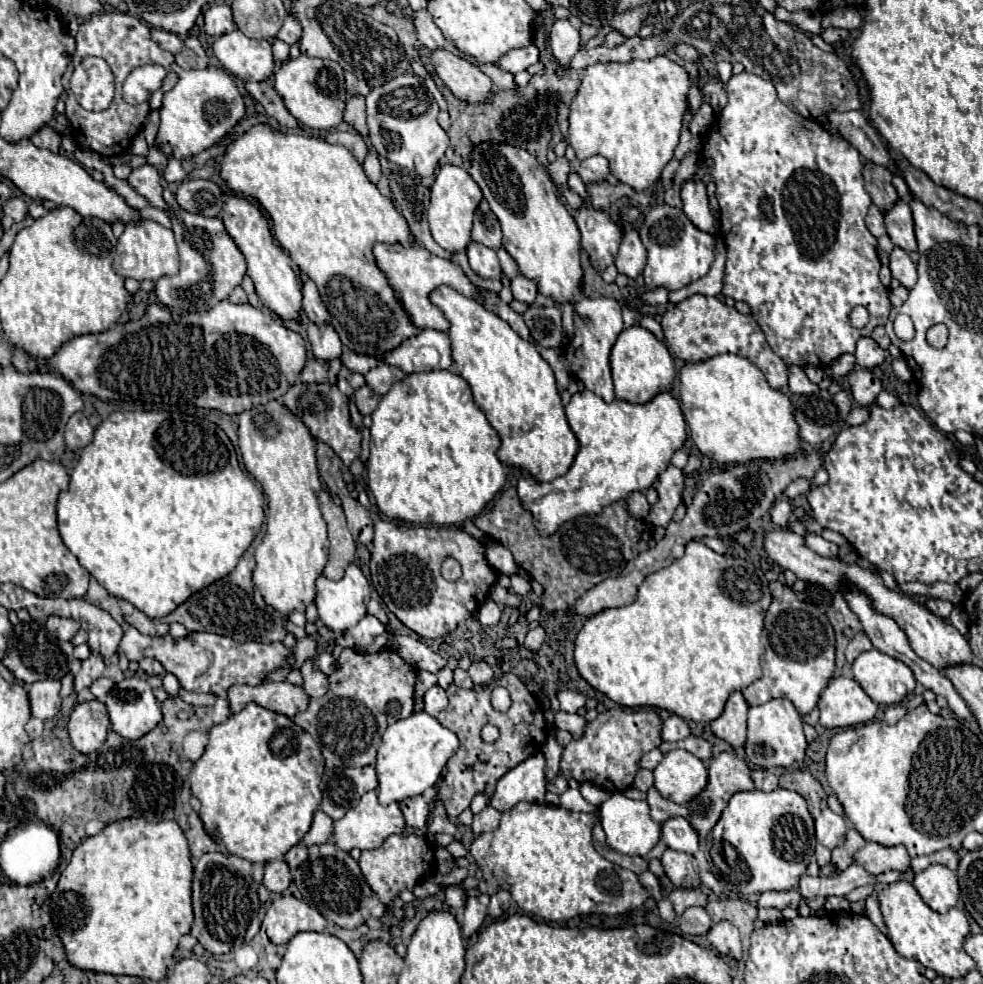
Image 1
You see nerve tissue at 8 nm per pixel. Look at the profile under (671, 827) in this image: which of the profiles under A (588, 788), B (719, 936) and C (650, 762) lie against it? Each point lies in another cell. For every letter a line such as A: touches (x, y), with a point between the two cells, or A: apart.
A: apart
B: apart
C: apart

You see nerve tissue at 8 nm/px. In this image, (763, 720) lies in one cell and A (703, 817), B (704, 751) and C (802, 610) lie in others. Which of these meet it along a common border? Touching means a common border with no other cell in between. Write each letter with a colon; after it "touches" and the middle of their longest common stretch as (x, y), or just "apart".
A: touches (746, 761)
B: apart
C: touches (779, 697)

